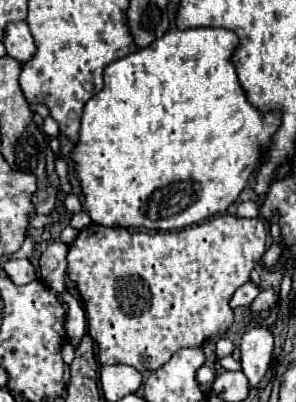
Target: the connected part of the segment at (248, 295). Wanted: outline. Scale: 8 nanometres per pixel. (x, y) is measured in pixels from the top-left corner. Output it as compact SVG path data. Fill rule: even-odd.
M247 282L247 284L243 284L243 286L233 294L231 306L233 306L233 308L237 308L237 306L249 306L249 304L259 296L259 292L261 292L261 286L257 286L257 284L253 284L253 282Z

